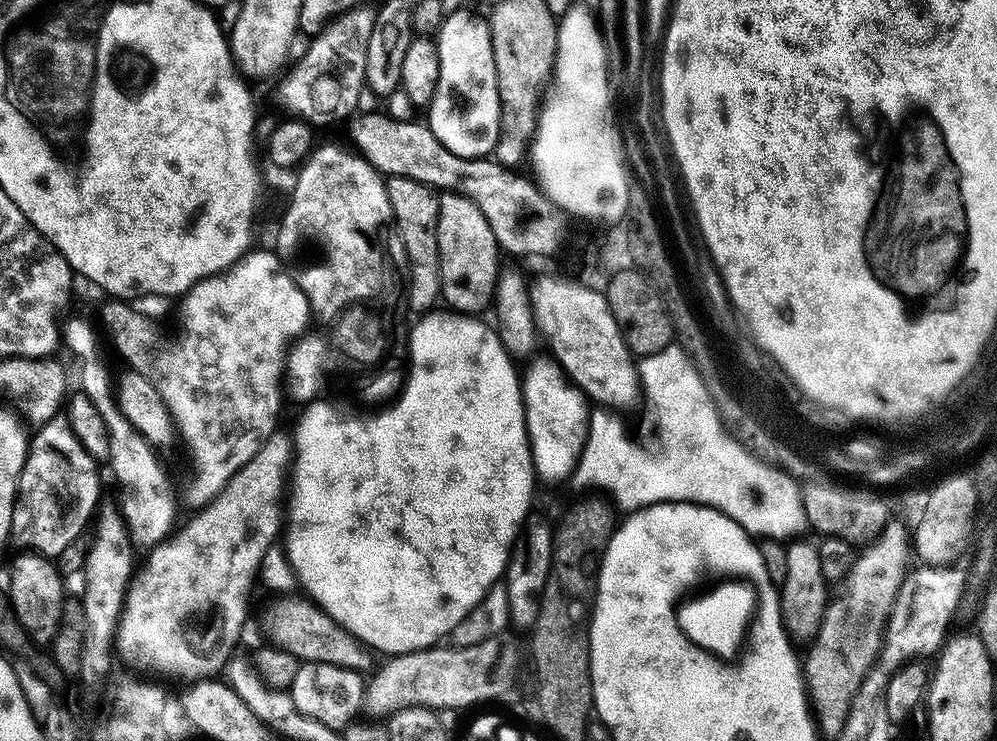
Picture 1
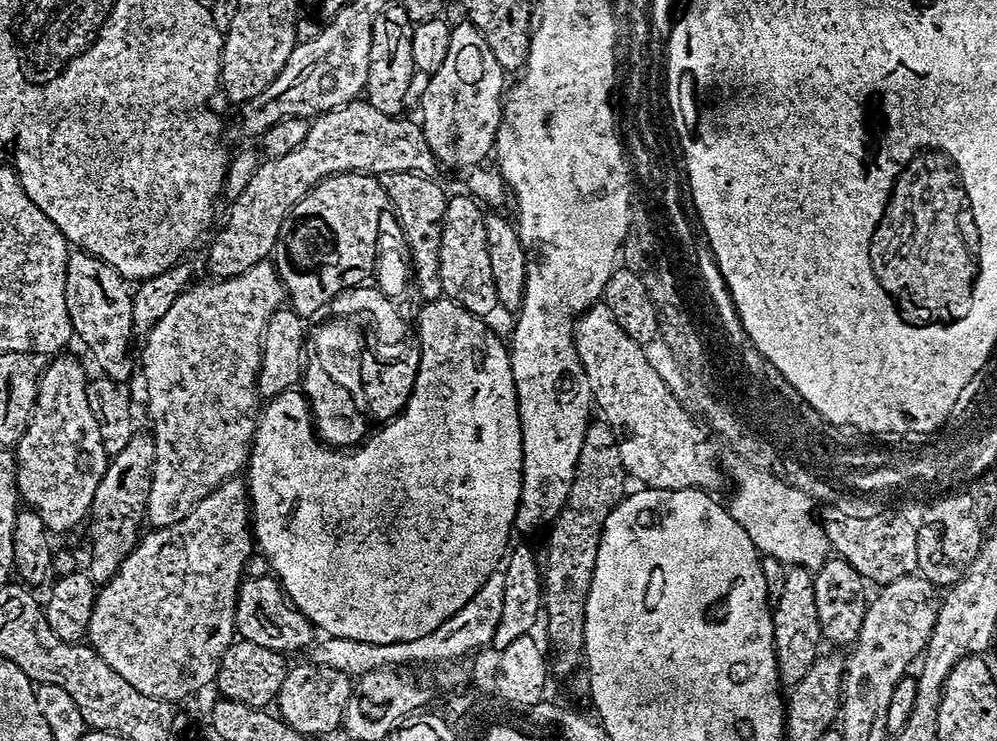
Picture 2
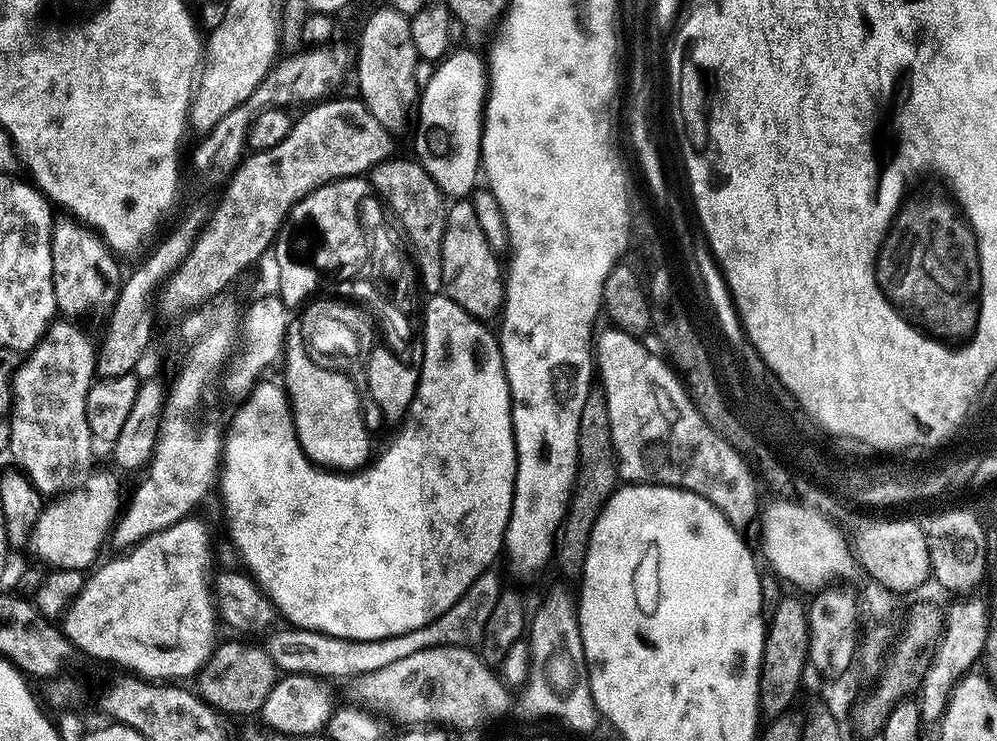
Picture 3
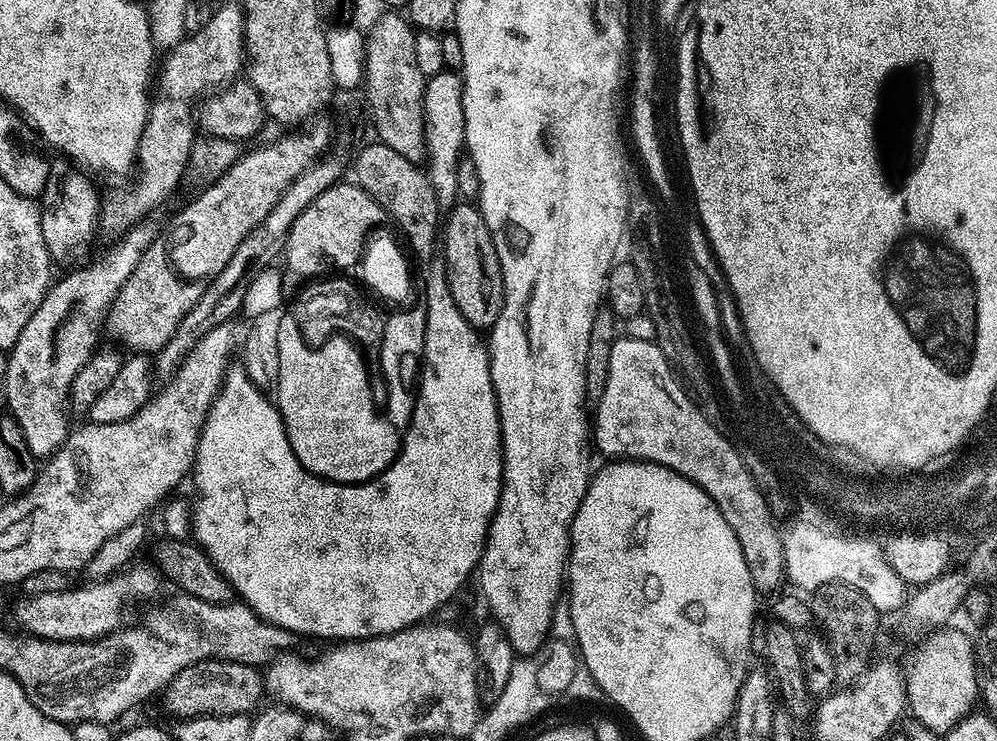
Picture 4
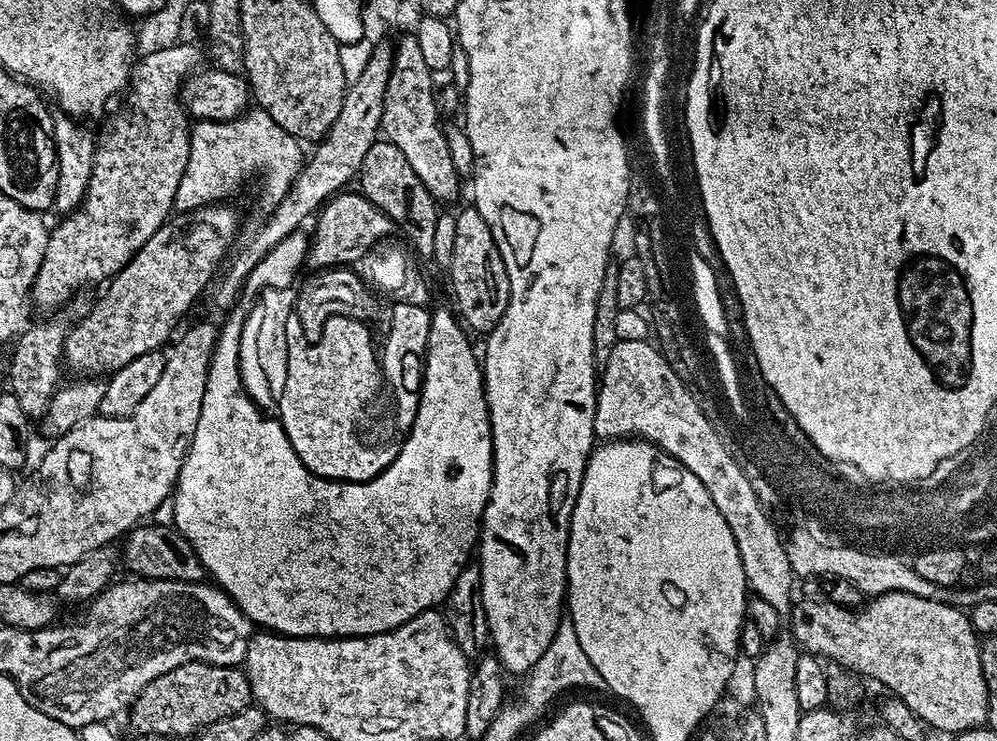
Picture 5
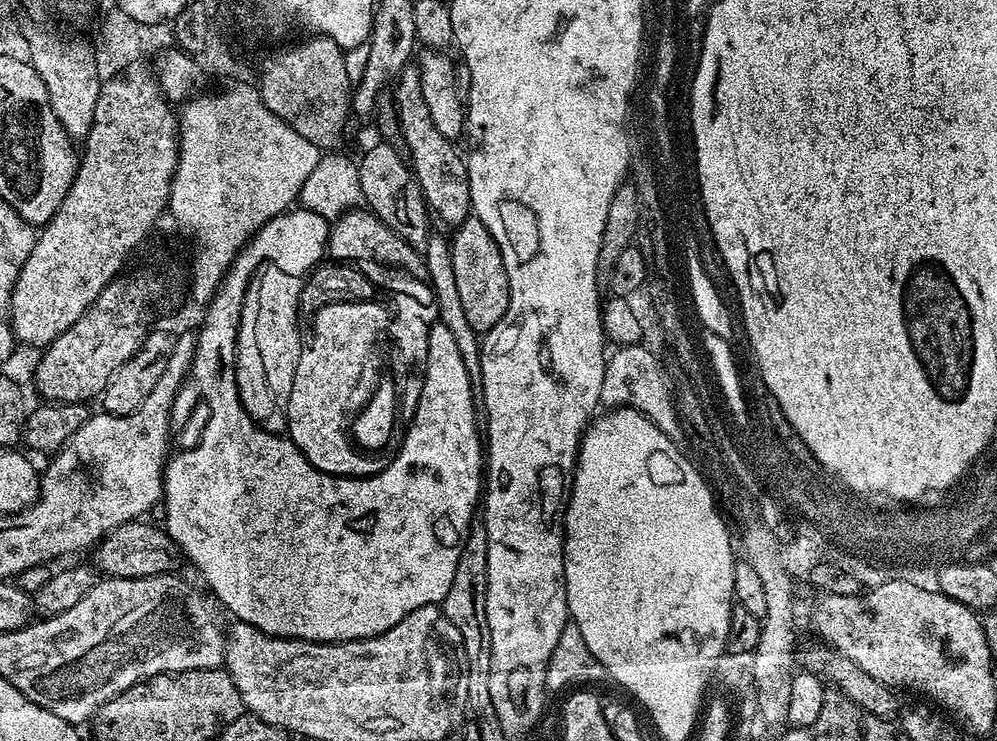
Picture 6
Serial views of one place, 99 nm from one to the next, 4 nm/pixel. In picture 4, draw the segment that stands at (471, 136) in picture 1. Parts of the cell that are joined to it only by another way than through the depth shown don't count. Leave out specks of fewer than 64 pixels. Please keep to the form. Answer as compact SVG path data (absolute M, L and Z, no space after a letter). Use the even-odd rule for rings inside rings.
M445 70L436 76L427 77L424 86L424 151L428 180L434 186L434 194L440 200L441 209L447 210L460 195L458 166L466 152L464 81L455 71Z

